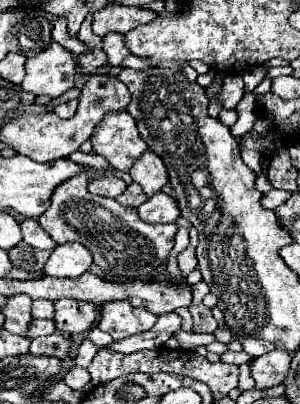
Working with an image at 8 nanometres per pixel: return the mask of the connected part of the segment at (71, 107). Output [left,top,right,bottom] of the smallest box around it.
[55,99,77,119]

